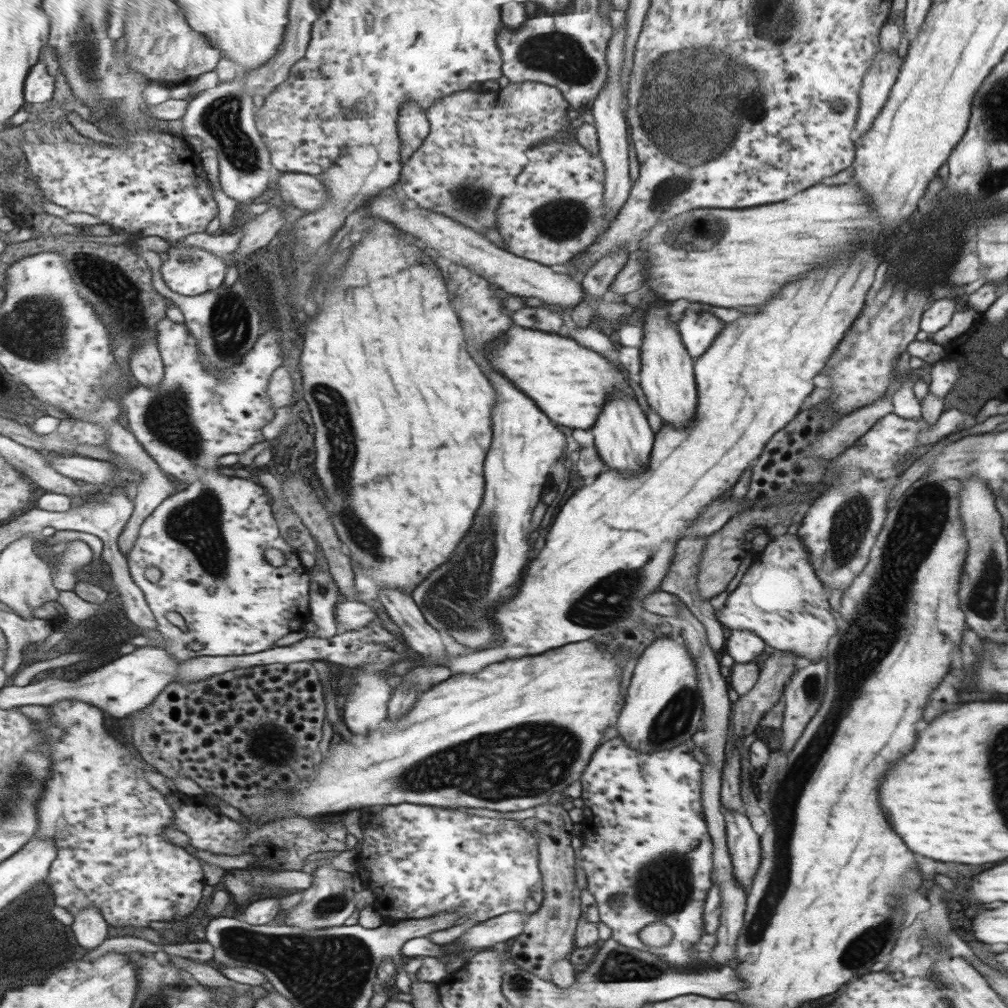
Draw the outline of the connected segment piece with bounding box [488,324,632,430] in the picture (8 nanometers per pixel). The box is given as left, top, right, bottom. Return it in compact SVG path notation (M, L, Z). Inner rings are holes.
M512 324L512 332L492 344L492 352L488 354L492 368L496 368L502 376L508 376L520 392L532 396L532 400L536 400L536 404L540 404L540 408L544 408L544 412L562 426L588 430L598 418L606 396L612 396L612 392L618 390L632 394L632 388L626 384L626 378L618 368L614 368L604 356L582 348L570 338L530 328L526 330Z

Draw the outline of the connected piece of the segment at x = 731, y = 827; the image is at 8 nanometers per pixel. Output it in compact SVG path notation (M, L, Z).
M722 808L727 830L727 845L737 882L748 890L761 863L761 836L756 834L743 812Z

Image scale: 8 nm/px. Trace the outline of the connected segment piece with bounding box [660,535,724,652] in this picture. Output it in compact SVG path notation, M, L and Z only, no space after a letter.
M698 535L680 539L677 543L677 554L673 558L672 567L669 568L668 575L665 576L665 580L661 583L660 590L669 595L676 595L686 605L686 608L705 626L709 636L709 644L718 652L718 650L724 649L724 634L722 634L724 630L718 624L718 620L714 618L714 610L712 610L710 601L703 599L699 595L699 586L697 585L700 575L701 556L703 556L702 552L704 552L705 546L707 546L707 536Z

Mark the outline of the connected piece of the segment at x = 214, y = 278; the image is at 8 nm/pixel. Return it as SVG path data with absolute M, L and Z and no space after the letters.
M176 242L170 248L162 272L167 286L174 292L186 296L200 296L224 286L224 277L228 276L229 266L230 264L225 264L223 258L209 252L208 248L191 247Z

